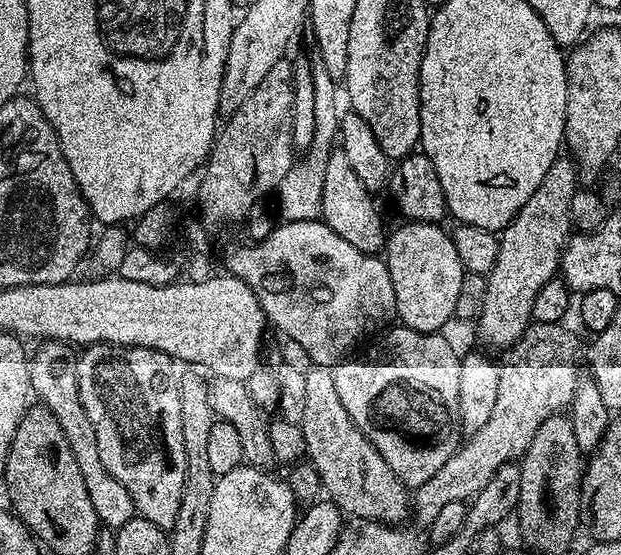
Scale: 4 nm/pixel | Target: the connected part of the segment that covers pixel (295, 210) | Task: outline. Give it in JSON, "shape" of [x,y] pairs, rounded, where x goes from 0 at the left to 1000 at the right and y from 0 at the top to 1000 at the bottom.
{"shape":[[[512,108],[502,112],[504,148],[507,150],[507,211],[504,249],[498,254],[498,267],[490,270],[491,283],[480,288],[462,308],[459,321],[452,324],[449,350],[452,348],[452,384],[459,398],[507,398],[517,387],[517,360],[520,359],[520,323],[527,305],[527,286],[539,267],[544,252],[543,222],[546,216],[546,195],[543,196],[544,148],[533,142],[523,132],[520,114]]]}

